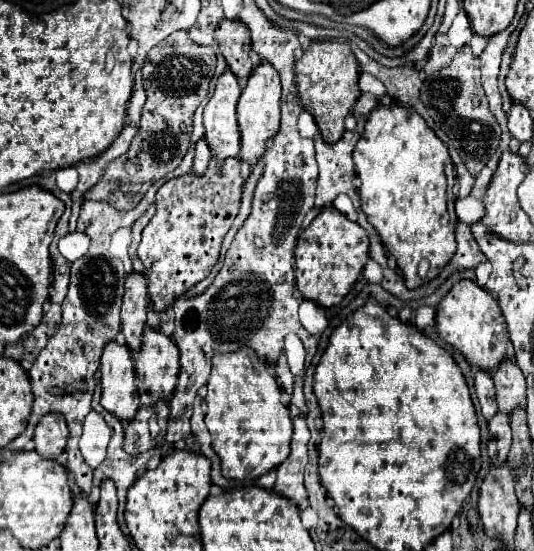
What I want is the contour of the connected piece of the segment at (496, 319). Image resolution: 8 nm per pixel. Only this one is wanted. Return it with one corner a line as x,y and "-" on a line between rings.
459,280
443,296
443,300
437,306
435,328
443,342
457,348
469,360
469,364
475,364
481,370
497,368
497,364
509,352
509,336
501,308
497,300
485,288
477,286
473,280

